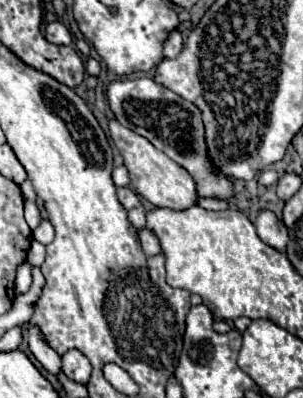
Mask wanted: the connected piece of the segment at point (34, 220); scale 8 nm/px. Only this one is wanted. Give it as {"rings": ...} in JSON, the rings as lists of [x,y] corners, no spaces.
{"rings":[[[25,201],[25,219],[27,219],[27,225],[31,227],[31,231],[35,231],[35,227],[41,223],[41,215],[39,215],[37,203]]]}

